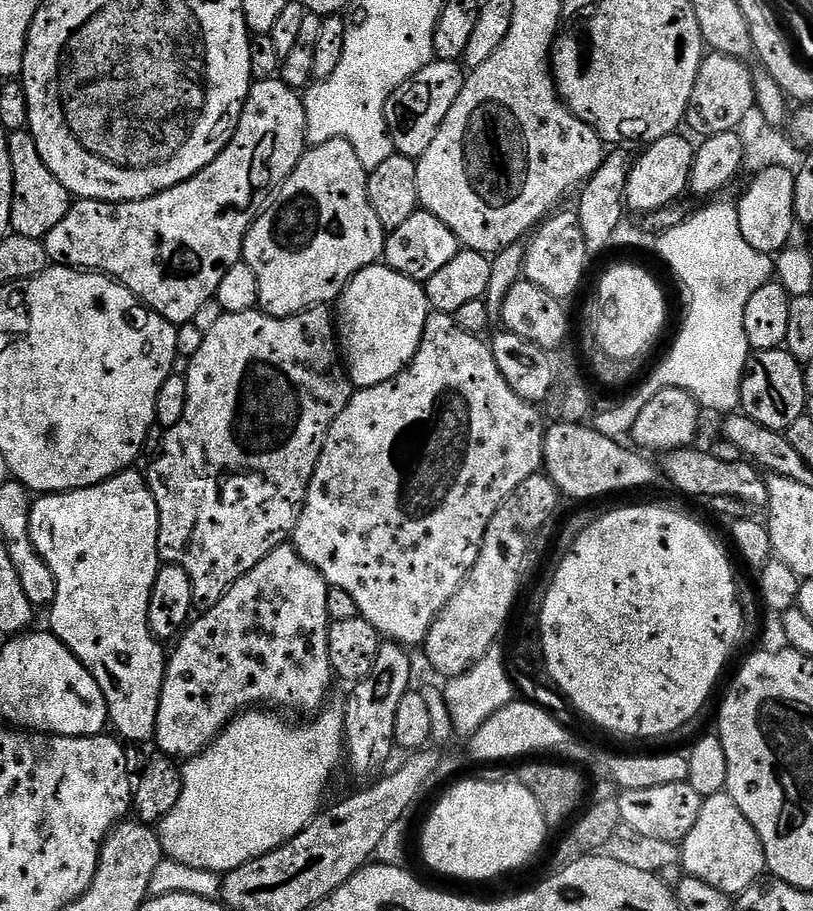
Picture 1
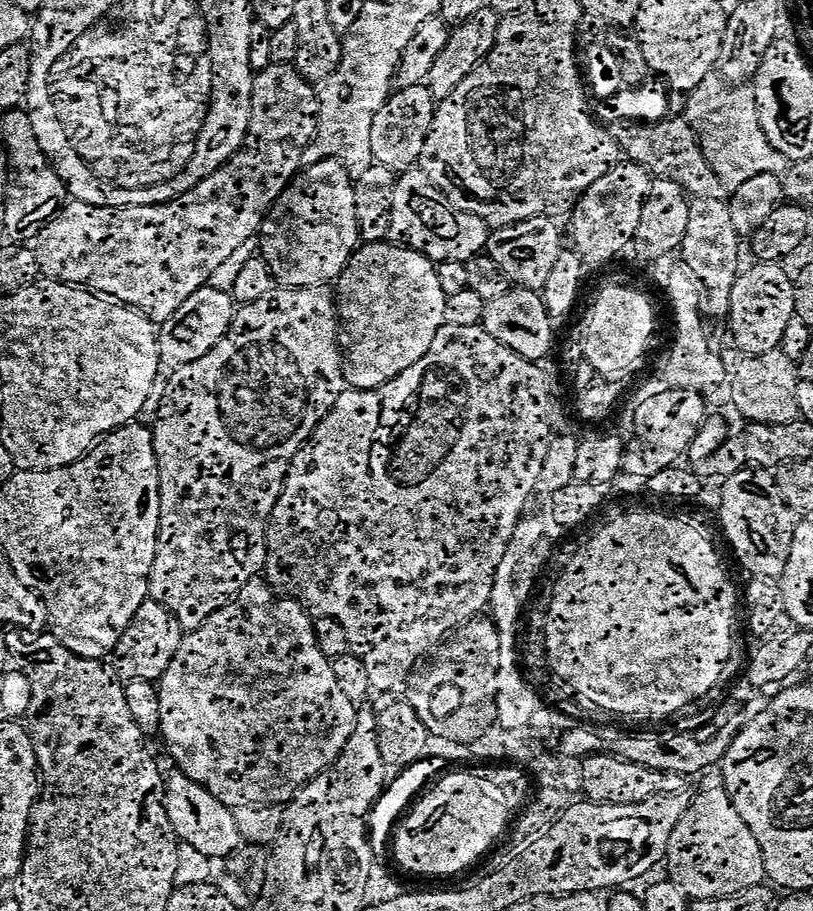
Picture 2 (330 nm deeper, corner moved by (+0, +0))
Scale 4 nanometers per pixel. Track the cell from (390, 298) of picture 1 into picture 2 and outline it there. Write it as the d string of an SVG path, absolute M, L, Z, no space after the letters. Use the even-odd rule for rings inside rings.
M392 242L364 244L352 255L338 287L344 379L349 389L372 392L410 370L445 324L448 296L442 294L436 264L411 248Z

